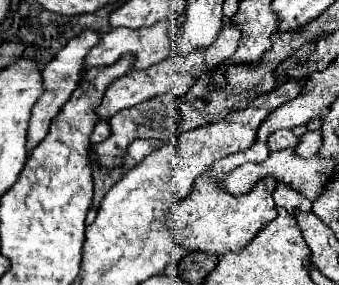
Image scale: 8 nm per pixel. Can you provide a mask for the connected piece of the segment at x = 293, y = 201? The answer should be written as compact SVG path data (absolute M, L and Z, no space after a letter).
M278 185L274 191L274 202L278 207L286 207L288 212L293 214L299 208L302 211L311 211L312 202L307 199L303 194L294 191L288 185Z

